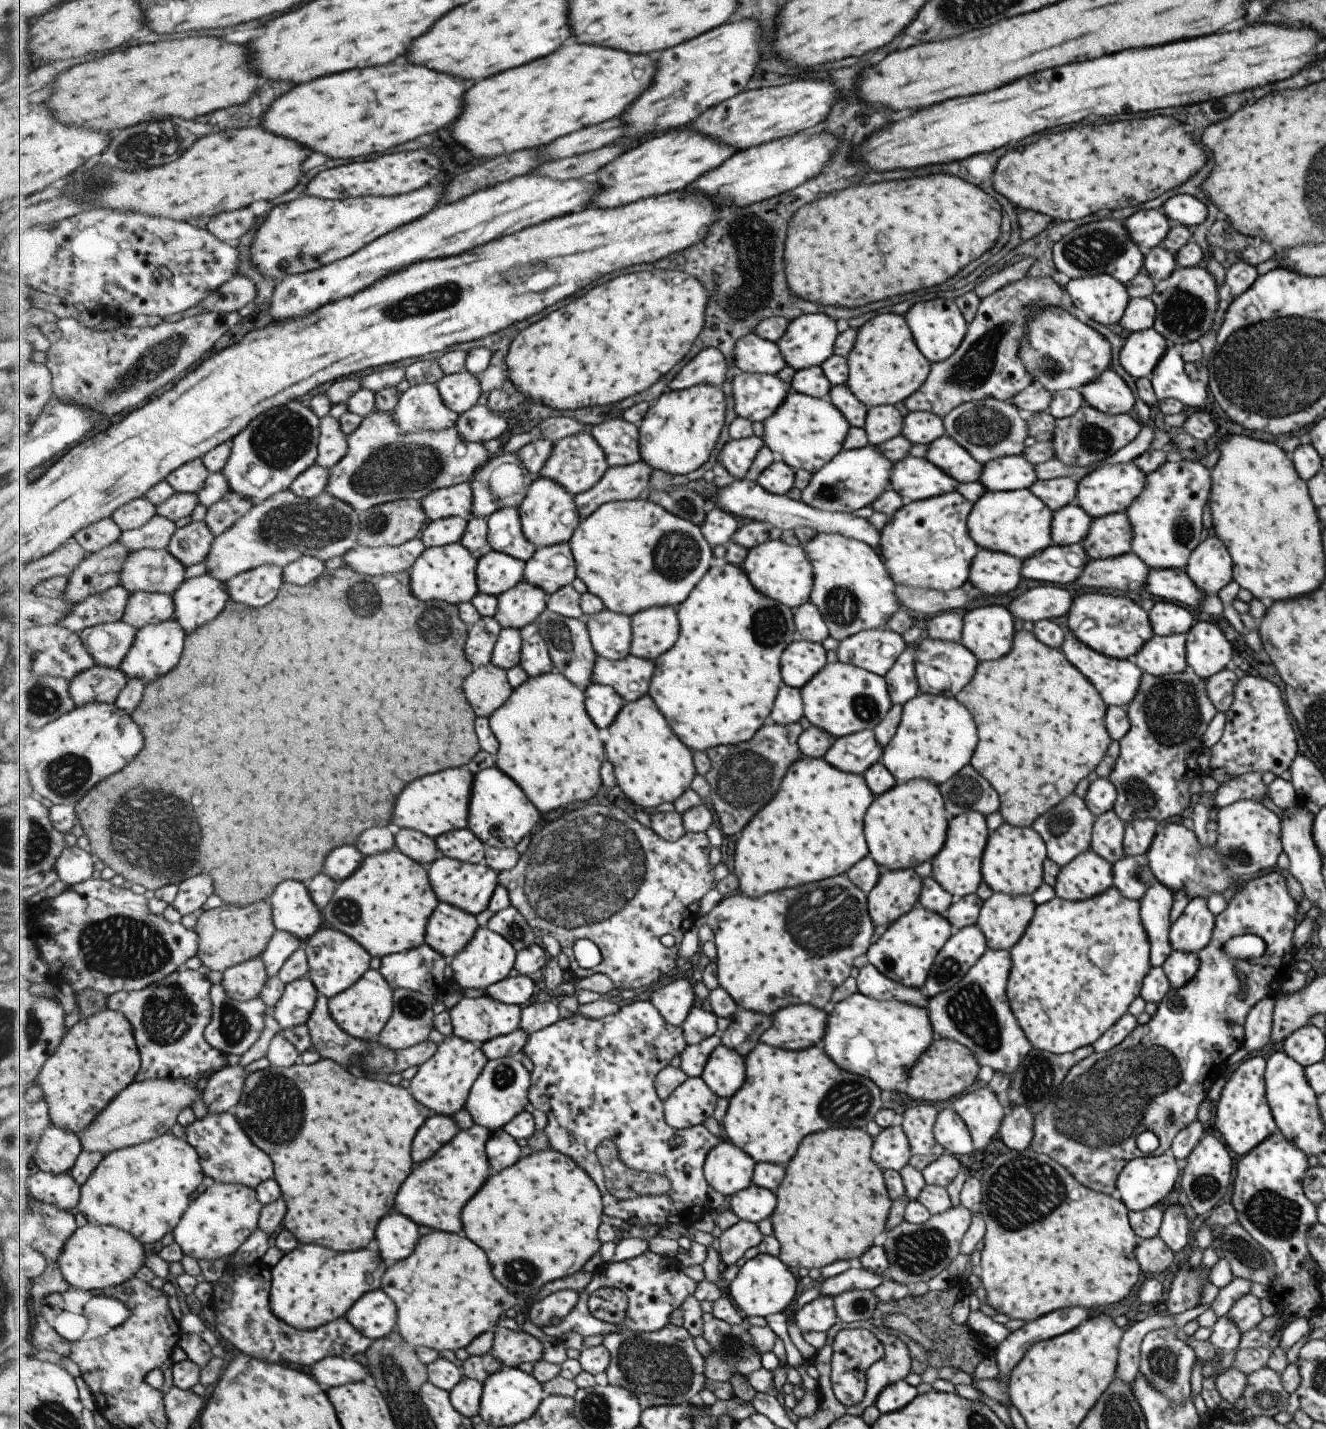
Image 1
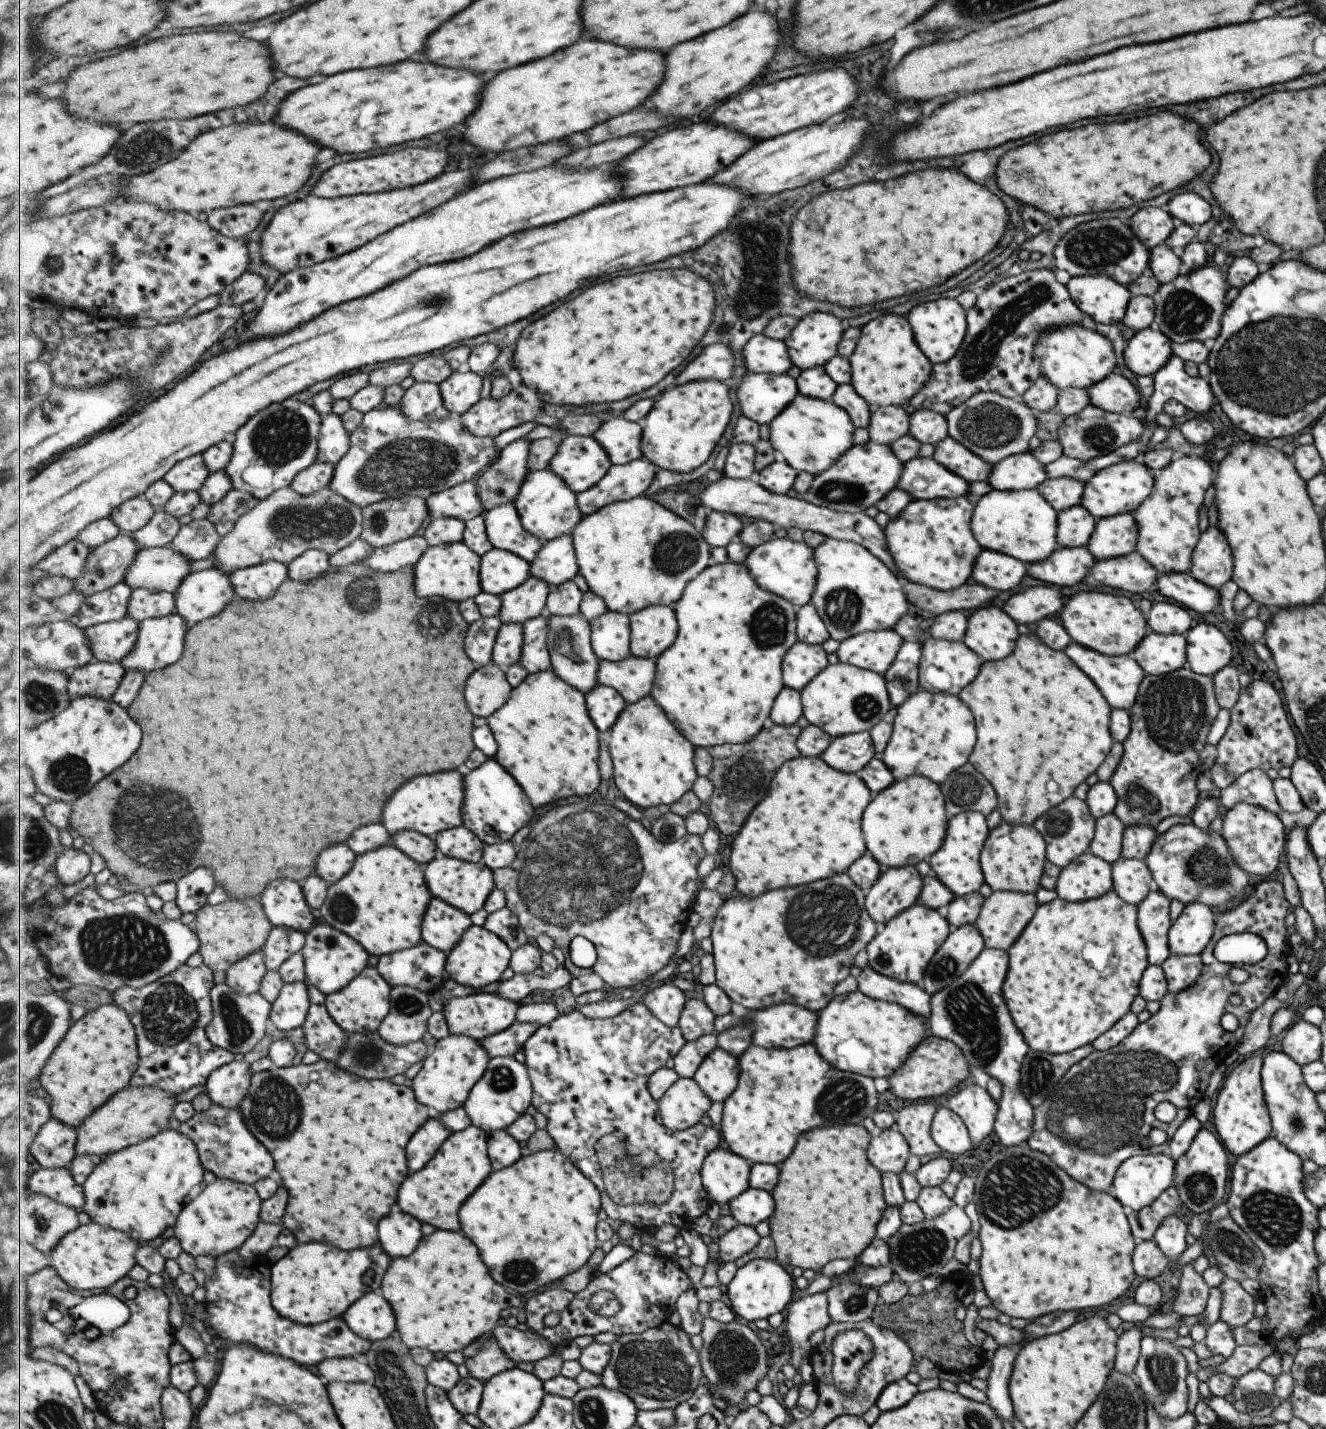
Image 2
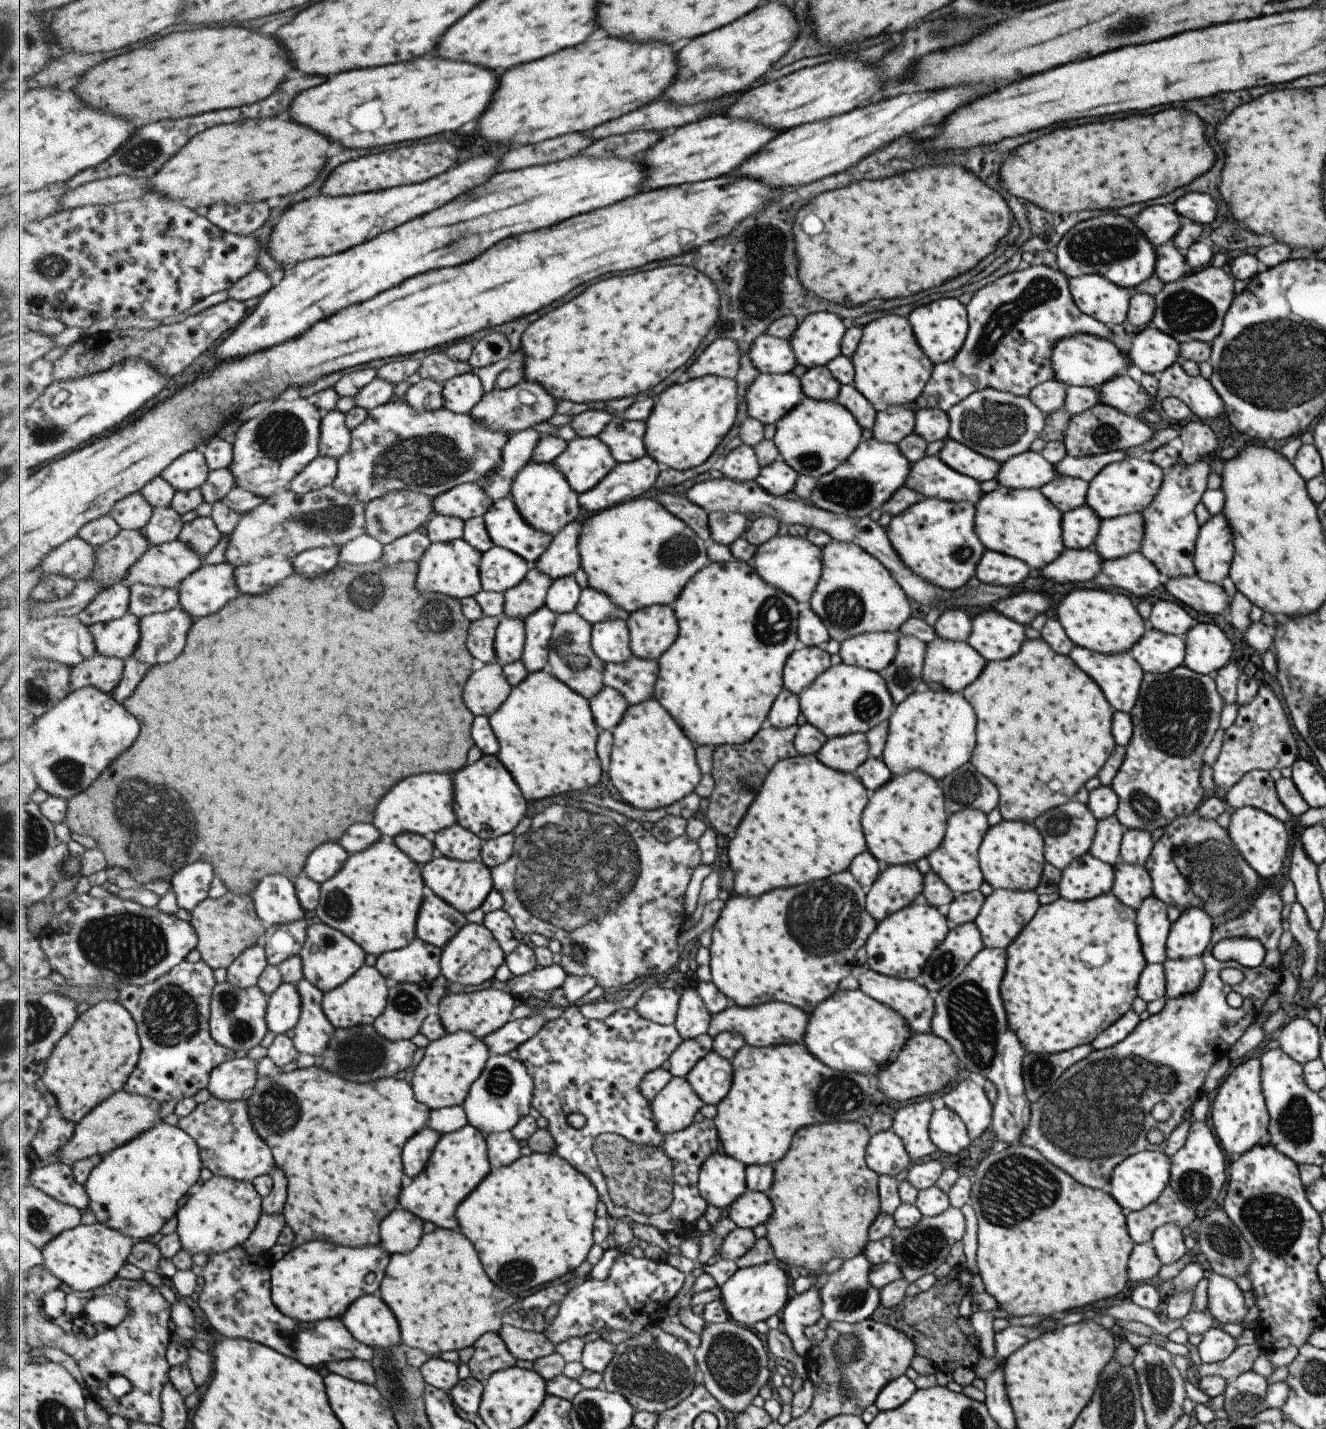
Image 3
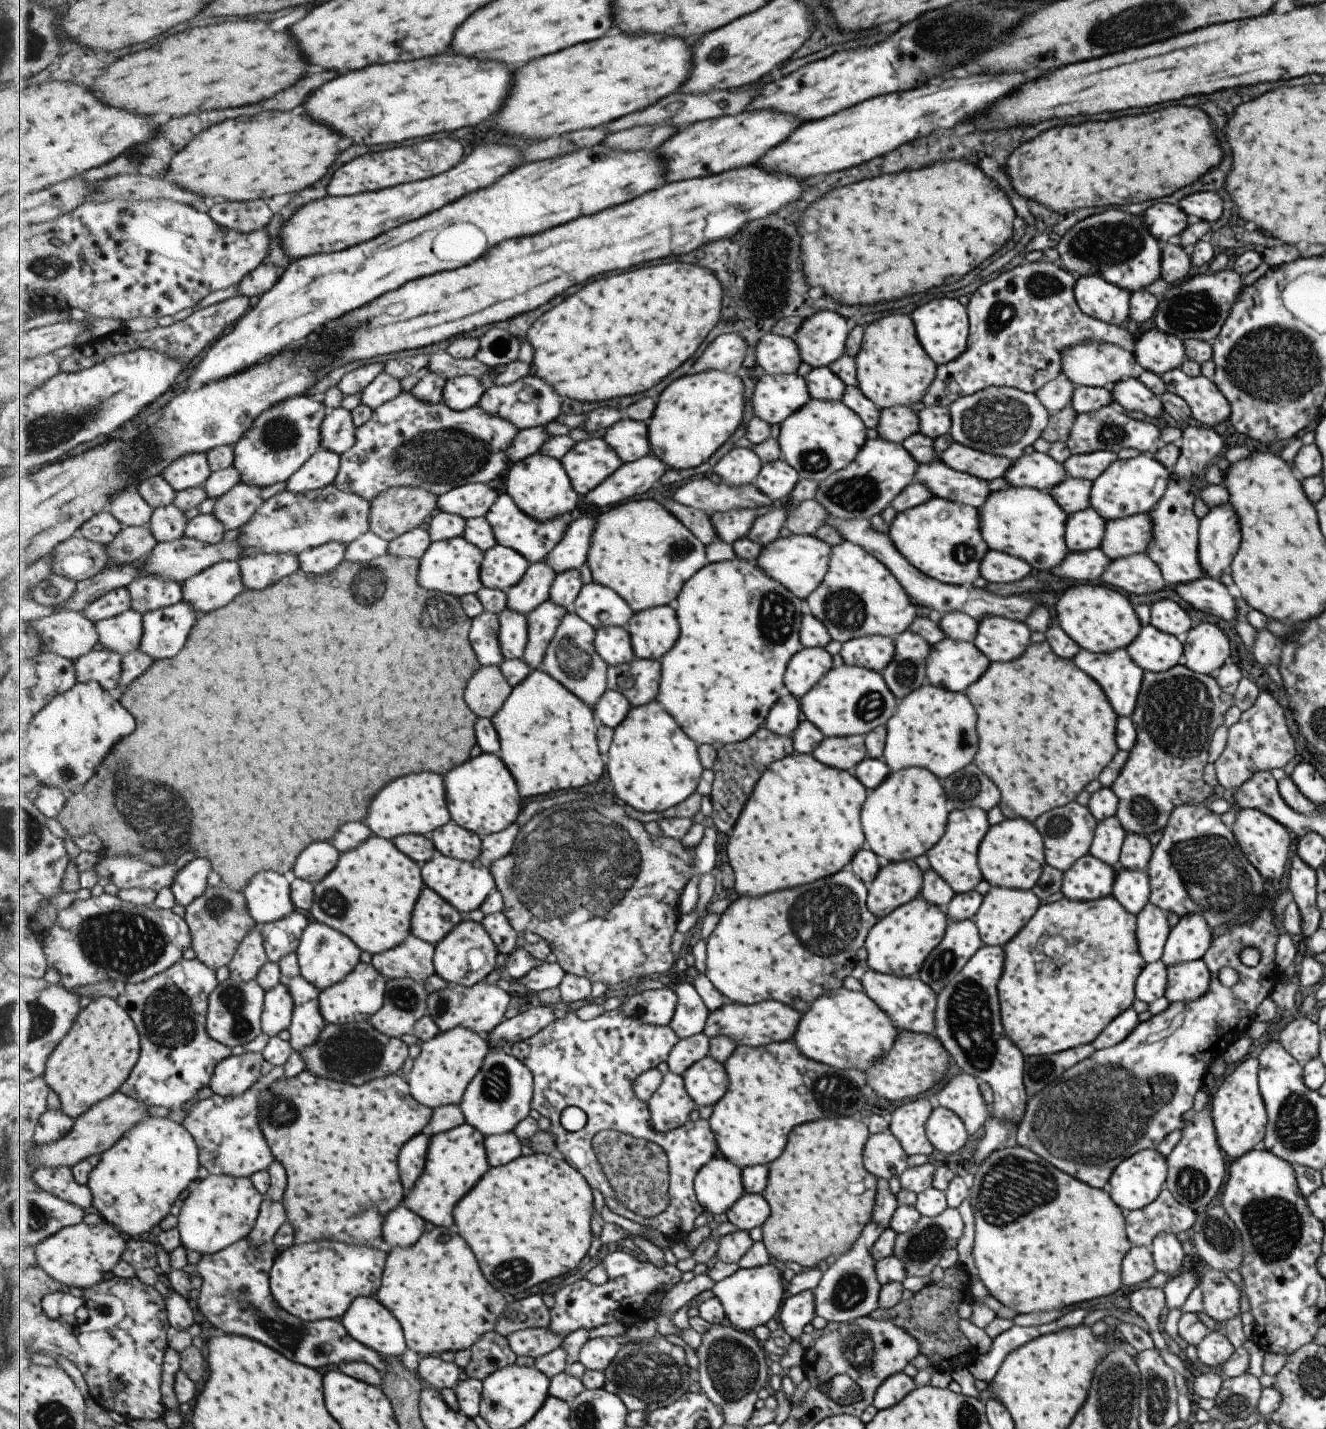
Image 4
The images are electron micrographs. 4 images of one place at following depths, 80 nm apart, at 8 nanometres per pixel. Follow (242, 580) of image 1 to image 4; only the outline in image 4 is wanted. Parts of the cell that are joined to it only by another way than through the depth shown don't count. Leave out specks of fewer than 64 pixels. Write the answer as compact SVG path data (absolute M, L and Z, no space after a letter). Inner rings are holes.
M263 553L238 562L247 589L265 590L301 569L300 557L293 553Z

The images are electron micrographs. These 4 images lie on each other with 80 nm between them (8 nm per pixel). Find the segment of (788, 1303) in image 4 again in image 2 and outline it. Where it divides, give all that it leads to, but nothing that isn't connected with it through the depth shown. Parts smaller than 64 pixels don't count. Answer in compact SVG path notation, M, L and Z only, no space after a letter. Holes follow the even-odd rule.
M824 1292L811 1296L799 1294L784 1310L782 1335L788 1349L788 1363L796 1371L800 1362L807 1359L806 1352L811 1348L807 1341L808 1336L816 1330L823 1330L829 1324L827 1314L827 1299Z

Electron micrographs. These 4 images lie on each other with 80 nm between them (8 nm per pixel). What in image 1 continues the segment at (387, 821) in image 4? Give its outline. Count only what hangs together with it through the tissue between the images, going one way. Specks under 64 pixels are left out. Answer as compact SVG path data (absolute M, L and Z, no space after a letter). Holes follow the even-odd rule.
M466 766L415 780L397 800L392 827L395 830L405 827L415 829L434 839L454 830L467 829L475 780L476 775Z

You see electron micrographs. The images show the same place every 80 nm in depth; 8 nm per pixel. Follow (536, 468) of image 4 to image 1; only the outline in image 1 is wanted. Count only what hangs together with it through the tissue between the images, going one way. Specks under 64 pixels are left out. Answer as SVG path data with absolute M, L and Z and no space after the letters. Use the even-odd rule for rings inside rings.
M540 476L531 484L527 498L519 509L524 533L537 548L569 542L582 521L574 494L561 483L547 477Z

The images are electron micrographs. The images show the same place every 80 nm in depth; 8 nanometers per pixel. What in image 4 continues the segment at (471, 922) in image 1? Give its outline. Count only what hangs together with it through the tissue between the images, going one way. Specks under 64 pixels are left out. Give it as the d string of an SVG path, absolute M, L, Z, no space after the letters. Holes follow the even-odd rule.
M425 886L413 911L412 934L438 945L464 921L464 915L440 893Z

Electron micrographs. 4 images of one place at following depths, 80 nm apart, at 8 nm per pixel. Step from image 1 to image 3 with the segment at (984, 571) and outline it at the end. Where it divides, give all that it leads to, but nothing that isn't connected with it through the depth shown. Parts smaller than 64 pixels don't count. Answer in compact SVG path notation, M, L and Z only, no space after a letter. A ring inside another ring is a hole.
M985 549L974 576L980 583L1010 588L1031 574L1031 568L1021 560Z

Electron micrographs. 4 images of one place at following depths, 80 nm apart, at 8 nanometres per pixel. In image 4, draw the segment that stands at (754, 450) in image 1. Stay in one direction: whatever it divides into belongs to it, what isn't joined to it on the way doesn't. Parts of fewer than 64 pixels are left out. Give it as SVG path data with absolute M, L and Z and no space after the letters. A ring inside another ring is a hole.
M735 447L720 459L714 472L730 485L743 486L755 483L764 465L754 449Z

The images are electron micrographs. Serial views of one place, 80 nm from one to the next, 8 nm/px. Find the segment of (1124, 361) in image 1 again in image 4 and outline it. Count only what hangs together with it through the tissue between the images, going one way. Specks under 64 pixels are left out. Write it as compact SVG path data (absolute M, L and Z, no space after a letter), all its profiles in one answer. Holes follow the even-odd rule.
M1149 327L1137 336L1131 353L1138 369L1156 375L1177 368L1185 357L1182 340Z

